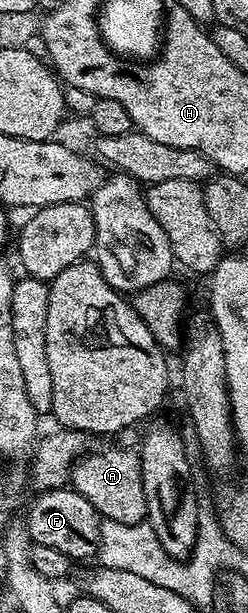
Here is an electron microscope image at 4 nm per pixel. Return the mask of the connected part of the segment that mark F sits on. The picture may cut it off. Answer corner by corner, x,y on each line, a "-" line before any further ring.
72,487
48,489
37,496
24,518
31,542
44,547
56,547
56,551
64,551
64,555
71,559
93,558
100,547
100,527
104,519
95,511
92,503
88,503
88,499
84,499
84,495

